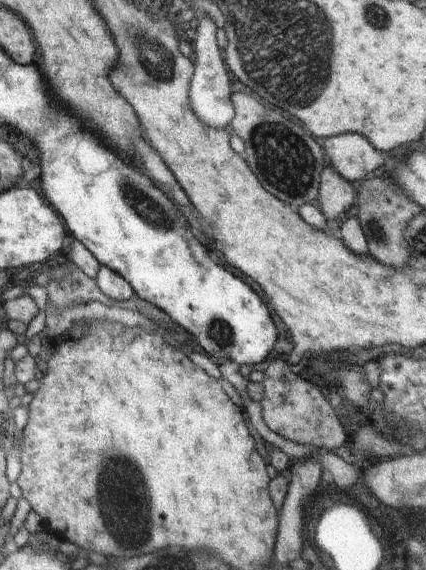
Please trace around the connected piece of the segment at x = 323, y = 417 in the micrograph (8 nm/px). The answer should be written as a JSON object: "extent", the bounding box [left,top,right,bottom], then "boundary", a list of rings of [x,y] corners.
{"extent":[261,357,350,450],"boundary":[[[287,357],[276,358],[264,369],[263,399],[261,411],[265,425],[279,433],[281,437],[299,443],[299,445],[313,445],[319,449],[333,450],[342,448],[350,438],[343,432],[343,426],[335,410],[328,403],[323,391],[313,382],[298,378],[291,372],[291,365]]]}

